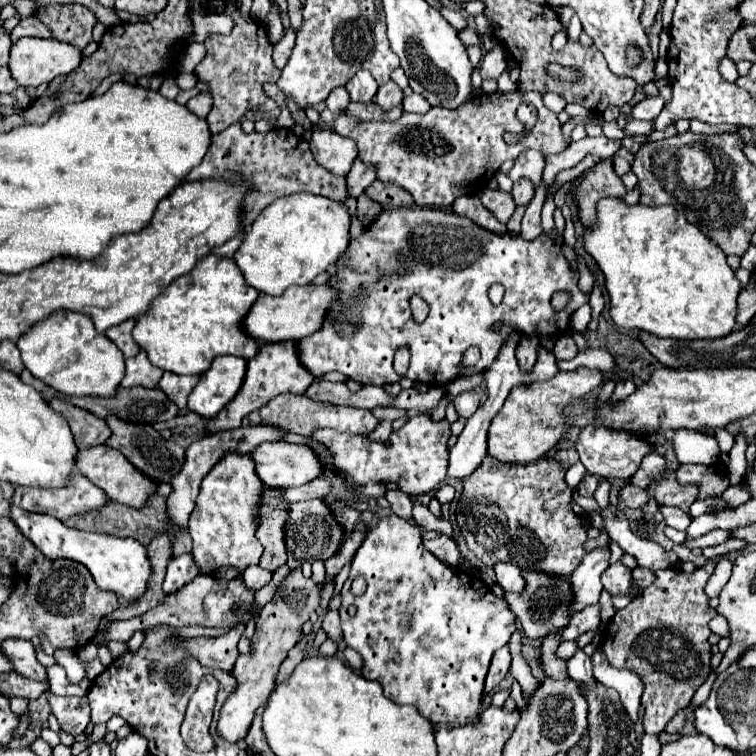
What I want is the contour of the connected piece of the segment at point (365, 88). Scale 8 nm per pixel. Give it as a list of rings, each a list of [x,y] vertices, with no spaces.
[[[359,71],[355,73],[355,77],[345,85],[345,89],[349,91],[351,101],[373,101],[373,97],[377,95],[377,83],[373,79],[373,75],[369,71]]]

